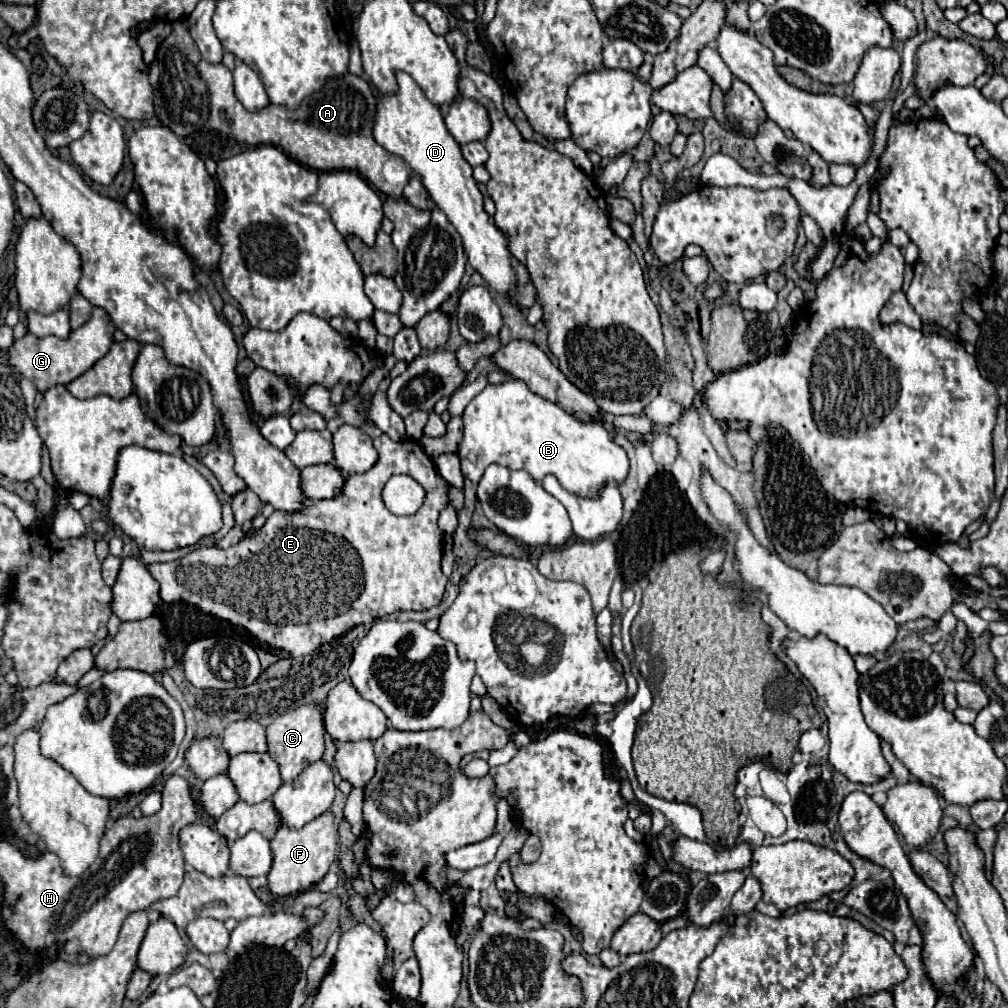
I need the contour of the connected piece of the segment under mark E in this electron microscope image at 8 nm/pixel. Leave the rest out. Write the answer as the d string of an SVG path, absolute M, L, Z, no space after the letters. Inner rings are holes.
M382 434L380 438L374 438L374 448L378 450L380 458L378 462L364 474L354 474L346 480L342 494L338 494L332 500L320 500L320 502L312 502L306 500L306 508L300 514L284 514L280 510L274 510L272 516L266 520L266 524L262 528L254 528L252 532L248 532L236 546L230 546L228 550L218 550L216 546L210 548L198 548L194 552L190 552L188 556L176 560L176 562L166 562L166 564L150 564L150 572L152 576L160 582L160 596L164 602L190 602L198 608L202 608L204 612L210 612L222 620L228 620L236 626L246 628L248 632L252 632L260 642L266 642L272 648L280 648L284 652L288 652L290 656L306 656L312 654L316 648L320 648L326 642L332 642L334 638L340 638L342 634L350 632L352 628L356 628L358 624L368 624L374 622L376 618L384 618L388 614L394 614L398 610L428 610L432 606L438 606L446 588L448 578L442 574L440 570L440 558L442 558L442 532L438 528L438 514L444 508L444 504L448 502L448 482L440 478L440 474L434 468L434 462L424 454L424 448L418 442L412 440L402 440L402 442L392 442L386 434ZM394 474L408 474L410 478L414 478L420 486L424 486L426 490L426 500L424 506L412 514L412 516L394 516L382 500L382 488L388 482L390 476Z

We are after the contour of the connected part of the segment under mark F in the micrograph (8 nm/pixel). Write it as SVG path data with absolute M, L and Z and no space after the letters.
M328 810L322 816L308 822L306 826L302 826L300 830L280 826L276 836L270 840L270 846L272 846L272 854L274 854L272 870L268 872L270 892L278 898L284 898L288 894L308 890L328 874L332 862L336 860L338 826L334 822L334 814Z

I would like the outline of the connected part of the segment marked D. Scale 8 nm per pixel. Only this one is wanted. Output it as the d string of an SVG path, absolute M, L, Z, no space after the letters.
M398 70L394 72L394 76L398 90L392 94L382 94L376 104L372 126L374 140L388 152L404 158L410 164L412 172L422 178L430 198L448 216L450 224L462 236L468 262L496 292L506 296L506 292L516 282L510 264L512 256L506 244L508 240L494 224L490 224L490 218L482 208L482 194L472 178L472 166L464 162L458 142L446 130L440 108L436 108L436 104L426 98L422 88L406 72Z

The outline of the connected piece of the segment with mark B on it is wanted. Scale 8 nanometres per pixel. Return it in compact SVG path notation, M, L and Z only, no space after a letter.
M514 378L502 384L488 384L466 406L462 420L464 420L464 438L462 438L458 456L462 462L464 478L472 480L474 484L482 478L484 470L492 462L500 466L508 466L510 470L526 470L536 482L542 482L546 474L554 474L568 492L574 492L580 496L594 496L600 490L602 482L608 482L608 480L622 482L628 474L626 452L614 444L614 440L610 438L610 432L600 422L592 422L592 424L576 422L576 418L572 418L560 406L532 394L524 382Z

